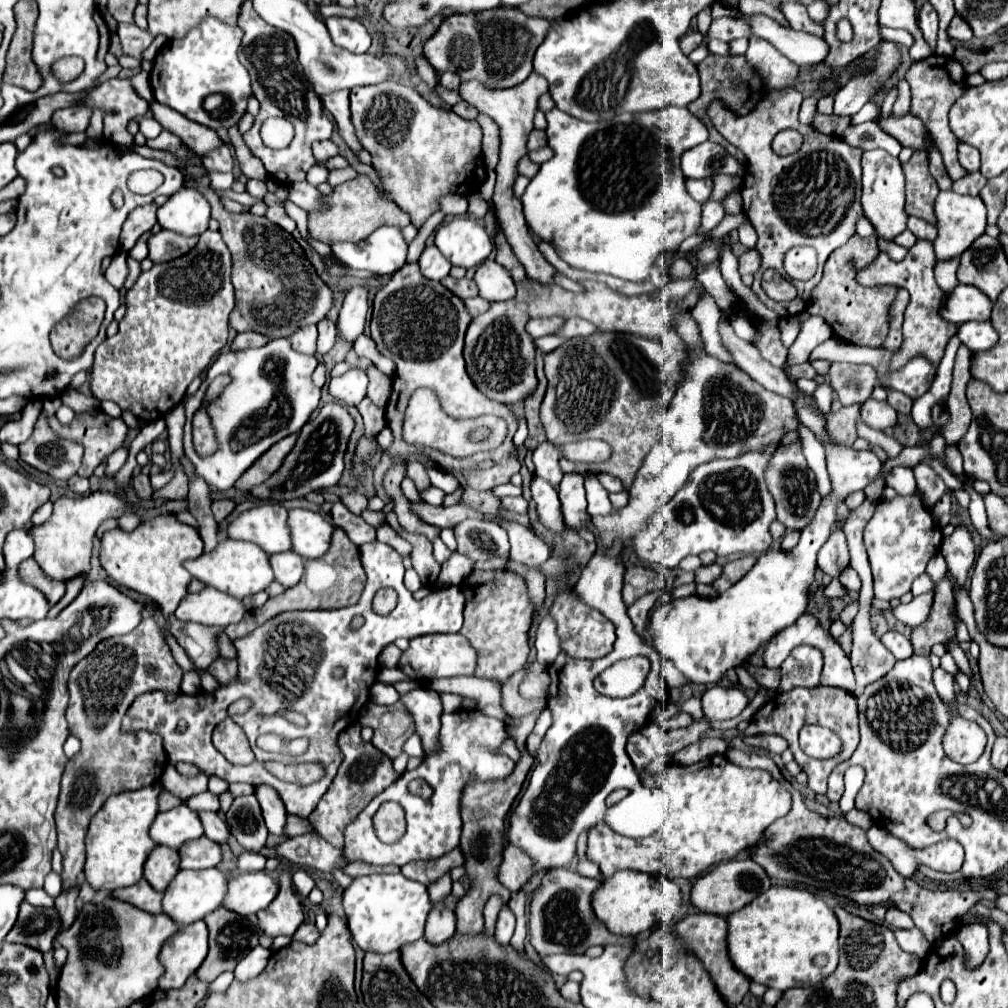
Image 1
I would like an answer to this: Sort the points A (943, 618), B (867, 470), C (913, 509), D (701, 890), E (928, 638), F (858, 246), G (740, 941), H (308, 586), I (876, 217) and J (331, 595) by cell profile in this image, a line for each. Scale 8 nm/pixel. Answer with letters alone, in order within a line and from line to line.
A E
B
C
D
F
G
H J
I

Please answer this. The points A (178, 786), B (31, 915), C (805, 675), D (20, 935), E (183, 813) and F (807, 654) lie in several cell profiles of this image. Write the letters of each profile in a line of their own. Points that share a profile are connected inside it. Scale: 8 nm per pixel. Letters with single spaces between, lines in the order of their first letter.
A
B D
C F
E

